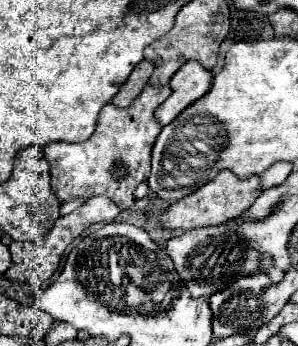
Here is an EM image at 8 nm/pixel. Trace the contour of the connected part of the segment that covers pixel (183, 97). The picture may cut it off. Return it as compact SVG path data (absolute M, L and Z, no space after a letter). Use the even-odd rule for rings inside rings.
M198 61L184 63L170 81L172 95L156 111L156 119L160 119L160 125L172 123L186 107L204 97L212 87L212 79L214 79L212 71L208 71L202 63Z

